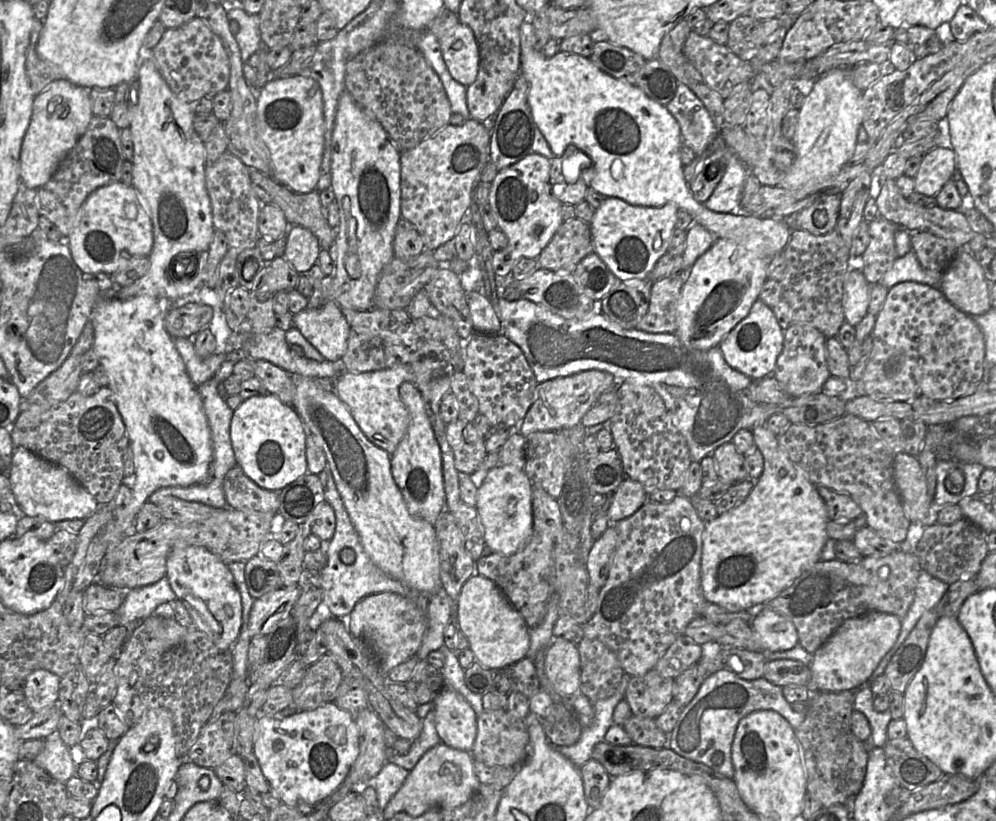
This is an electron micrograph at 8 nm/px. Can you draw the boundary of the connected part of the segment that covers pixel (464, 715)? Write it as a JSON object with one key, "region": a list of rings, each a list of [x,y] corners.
{"region":[[[443,686],[432,701],[435,728],[445,745],[470,752],[477,735],[477,715],[465,698]]]}

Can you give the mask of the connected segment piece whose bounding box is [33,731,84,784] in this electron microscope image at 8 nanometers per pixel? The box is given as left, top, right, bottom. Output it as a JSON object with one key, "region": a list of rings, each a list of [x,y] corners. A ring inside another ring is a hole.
{"region":[[[58,731],[44,739],[42,751],[33,759],[37,766],[63,784],[75,775],[77,765],[83,760],[62,741]]]}

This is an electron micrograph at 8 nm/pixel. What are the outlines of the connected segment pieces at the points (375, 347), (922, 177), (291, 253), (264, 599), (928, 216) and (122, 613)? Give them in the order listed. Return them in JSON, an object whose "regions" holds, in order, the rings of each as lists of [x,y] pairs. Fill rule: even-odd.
{"regions":[[[[350,330],[347,349],[342,357],[345,369],[352,373],[386,368],[385,349],[379,336]]],[[[936,146],[922,156],[915,175],[915,192],[935,197],[942,187],[952,179],[956,169],[956,154],[952,148]]],[[[291,226],[284,258],[299,274],[305,274],[318,263],[321,246],[317,237],[307,228]]],[[[292,585],[254,599],[248,622],[250,637],[266,635],[279,620],[288,616],[302,591],[299,585]]],[[[886,179],[876,198],[878,216],[909,231],[926,231],[935,236],[952,242],[957,249],[964,249],[978,233],[974,232],[961,210],[943,209],[936,204],[929,207],[921,207],[910,202],[899,191],[896,181]]],[[[166,576],[153,584],[129,589],[121,607],[115,612],[118,625],[126,626],[132,621],[147,618],[156,607],[176,598]]]]}

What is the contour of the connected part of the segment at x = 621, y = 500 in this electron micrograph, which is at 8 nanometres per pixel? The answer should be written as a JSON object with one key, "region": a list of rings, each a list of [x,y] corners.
{"region":[[[627,477],[607,499],[606,515],[611,523],[634,514],[646,501],[648,495],[643,486]]]}

